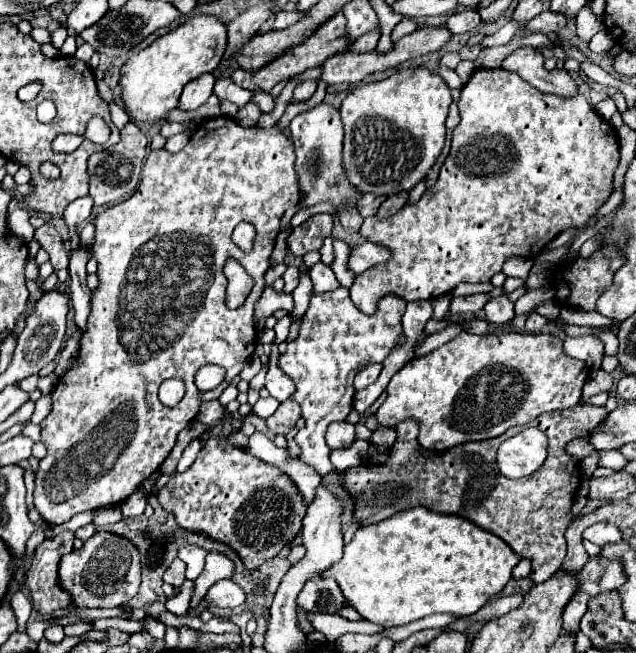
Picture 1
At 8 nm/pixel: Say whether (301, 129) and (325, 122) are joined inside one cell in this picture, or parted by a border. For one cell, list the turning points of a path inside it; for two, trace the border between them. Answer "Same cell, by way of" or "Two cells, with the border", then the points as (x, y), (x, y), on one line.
Same cell, by way of (314, 128)

